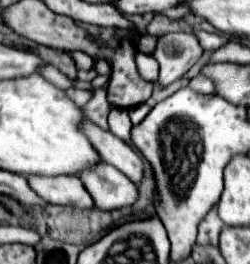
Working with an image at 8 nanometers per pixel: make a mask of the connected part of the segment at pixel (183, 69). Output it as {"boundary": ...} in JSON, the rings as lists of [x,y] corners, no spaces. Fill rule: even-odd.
{"boundary":[[[169,33],[159,37],[153,57],[159,61],[159,87],[169,87],[183,77],[203,55],[193,33]]]}

